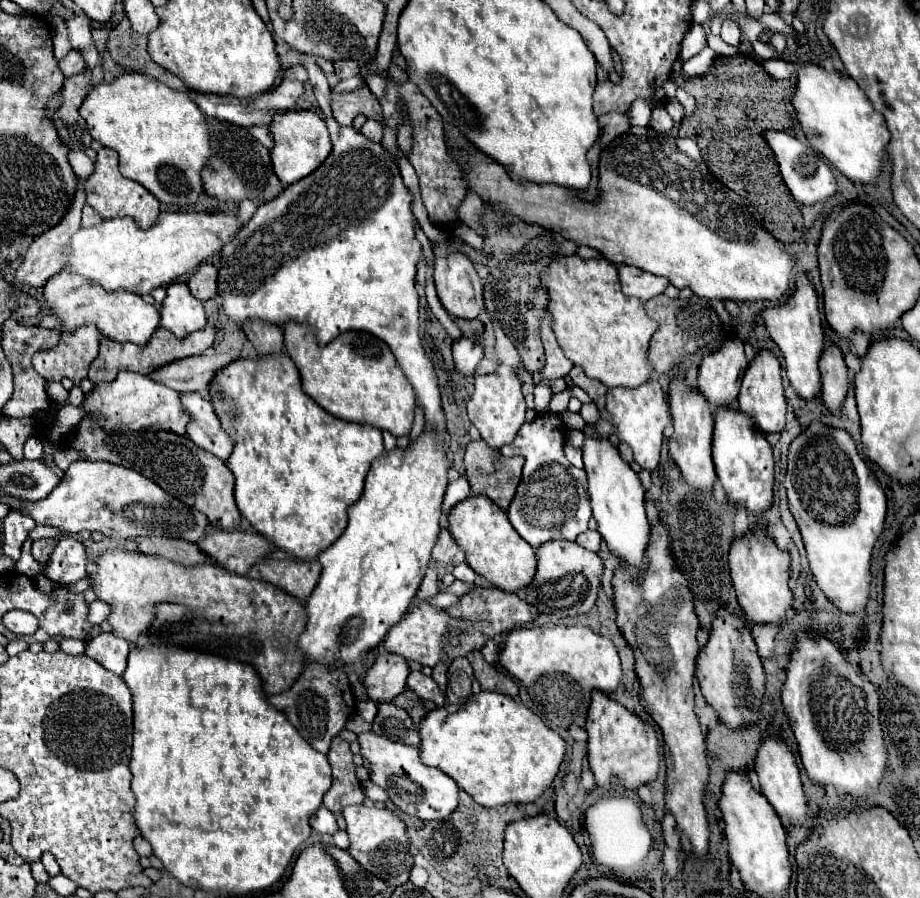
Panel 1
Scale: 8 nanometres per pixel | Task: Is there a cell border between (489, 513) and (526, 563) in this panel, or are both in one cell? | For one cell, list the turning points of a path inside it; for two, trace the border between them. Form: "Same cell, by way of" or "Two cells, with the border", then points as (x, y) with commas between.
Same cell, by way of (495, 532), (517, 555)

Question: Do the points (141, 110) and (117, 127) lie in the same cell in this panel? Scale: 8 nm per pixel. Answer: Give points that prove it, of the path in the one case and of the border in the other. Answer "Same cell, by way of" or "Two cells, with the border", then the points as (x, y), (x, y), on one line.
Same cell, by way of (130, 120)

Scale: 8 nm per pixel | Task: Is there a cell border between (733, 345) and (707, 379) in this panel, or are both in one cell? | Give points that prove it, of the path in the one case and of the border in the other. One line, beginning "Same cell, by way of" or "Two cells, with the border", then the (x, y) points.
Same cell, by way of (716, 368)

